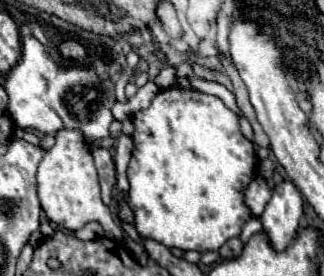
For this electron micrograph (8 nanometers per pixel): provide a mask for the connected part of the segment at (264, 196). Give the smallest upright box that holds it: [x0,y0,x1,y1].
[244,177,270,217]

